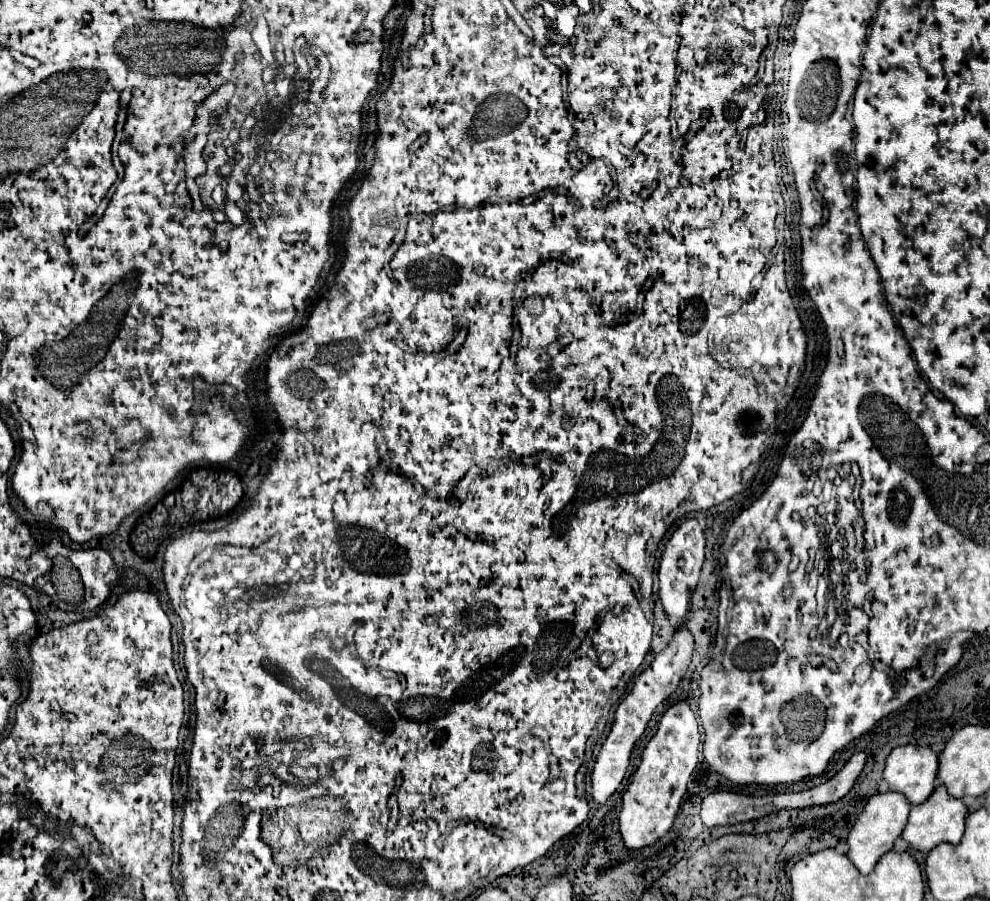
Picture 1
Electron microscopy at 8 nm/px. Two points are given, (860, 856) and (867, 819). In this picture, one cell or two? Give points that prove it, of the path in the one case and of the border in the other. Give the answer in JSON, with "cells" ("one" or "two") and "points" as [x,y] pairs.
{"cells":"one","points":[[861,855]]}

